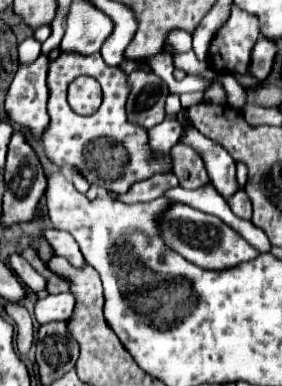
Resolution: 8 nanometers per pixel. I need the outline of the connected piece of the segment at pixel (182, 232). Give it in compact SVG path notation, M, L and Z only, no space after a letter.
M174 204L162 218L162 236L166 238L166 244L188 258L190 262L206 268L206 270L228 270L242 262L250 262L260 252L250 246L236 230L232 230L228 224L224 224L220 218L212 214L204 214L200 210L194 210L184 204Z

